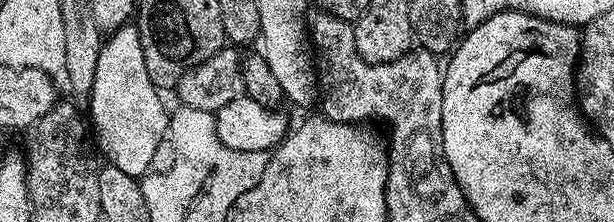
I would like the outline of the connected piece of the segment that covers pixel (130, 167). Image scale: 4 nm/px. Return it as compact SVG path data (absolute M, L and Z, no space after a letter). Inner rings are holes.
M128 23L109 35L102 43L95 69L94 84L88 95L90 101L90 124L94 133L94 140L105 158L111 165L116 166L127 175L143 177L157 152L158 144L168 127L169 111L165 110L159 96L159 89L150 80L146 70L145 56L142 51L140 30L133 23Z

